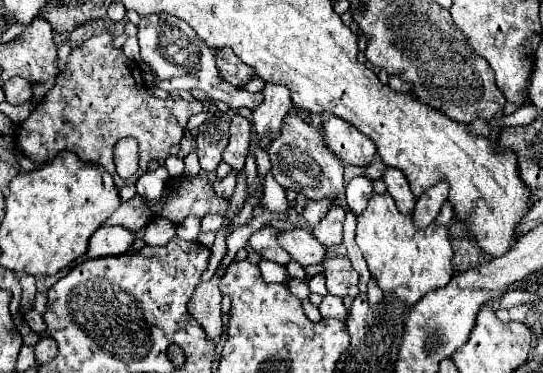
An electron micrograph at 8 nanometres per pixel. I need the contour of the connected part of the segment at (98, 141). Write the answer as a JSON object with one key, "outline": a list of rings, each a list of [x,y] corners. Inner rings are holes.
{"outline":[[[98,34],[70,52],[66,68],[48,90],[44,104],[18,126],[16,146],[36,164],[50,162],[64,150],[74,152],[80,160],[94,160],[94,164],[104,166],[112,174],[116,188],[122,188],[136,184],[150,160],[164,162],[172,154],[170,148],[182,140],[188,118],[202,110],[202,102],[188,102],[182,98],[160,100],[150,94],[148,104],[148,94],[140,84],[136,62],[114,48],[112,40],[110,34]],[[126,136],[136,138],[140,144],[140,168],[132,178],[122,180],[114,170],[112,148]]]}

